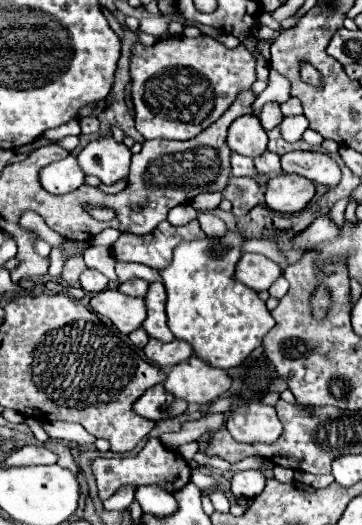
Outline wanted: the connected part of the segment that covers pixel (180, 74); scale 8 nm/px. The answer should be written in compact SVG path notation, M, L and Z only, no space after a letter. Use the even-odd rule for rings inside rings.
M172 36L154 46L136 44L130 62L136 130L146 138L190 140L214 124L254 80L256 56L246 46L228 50L210 36Z

